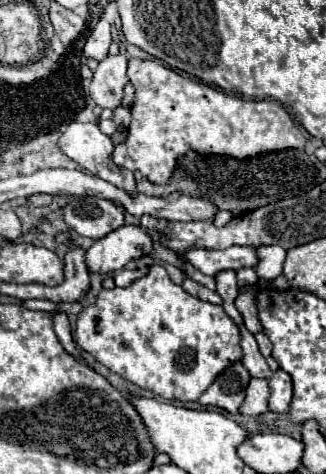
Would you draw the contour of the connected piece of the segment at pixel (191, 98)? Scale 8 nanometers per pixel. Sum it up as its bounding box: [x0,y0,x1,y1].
[110,59,306,185]

